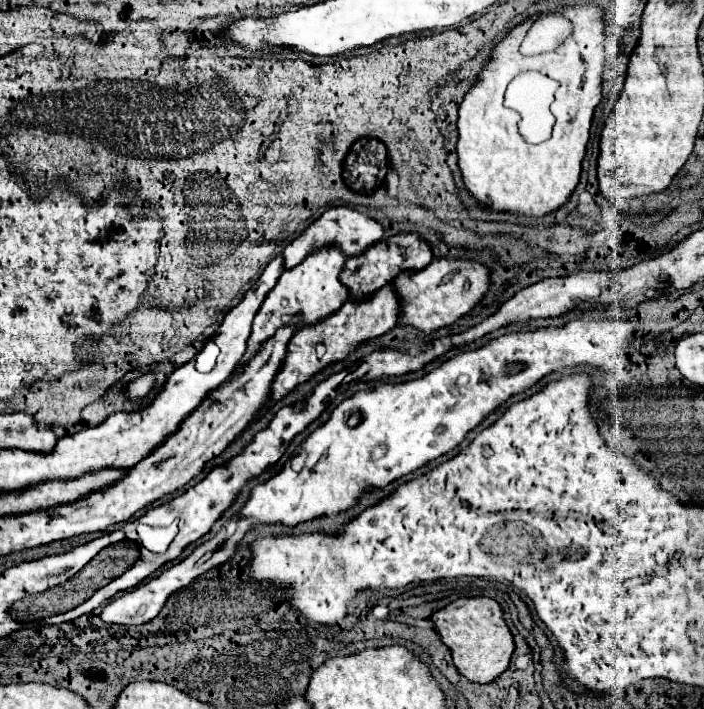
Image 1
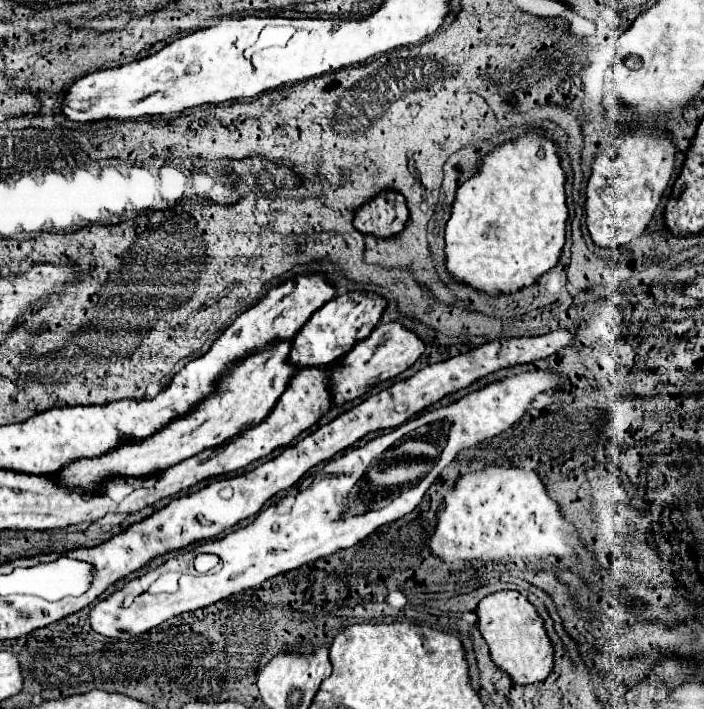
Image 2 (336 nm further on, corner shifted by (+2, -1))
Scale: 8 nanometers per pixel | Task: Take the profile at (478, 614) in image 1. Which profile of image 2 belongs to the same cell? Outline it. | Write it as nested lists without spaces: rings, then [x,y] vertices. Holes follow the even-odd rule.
[[[502,590],[486,596],[478,604],[478,628],[490,646],[490,656],[494,664],[510,674],[516,684],[536,684],[544,682],[554,668],[554,648],[546,634],[544,620],[532,606],[532,602],[516,592],[516,590]]]

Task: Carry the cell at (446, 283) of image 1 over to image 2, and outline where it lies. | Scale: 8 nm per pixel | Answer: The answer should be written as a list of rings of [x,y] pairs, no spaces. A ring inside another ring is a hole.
[[[386,322],[374,328],[370,338],[358,342],[344,358],[340,358],[334,366],[330,366],[330,394],[332,406],[342,406],[358,396],[362,396],[368,388],[382,384],[390,378],[396,378],[406,368],[410,368],[420,354],[424,352],[422,340],[416,338],[414,332],[406,330],[396,322]]]

